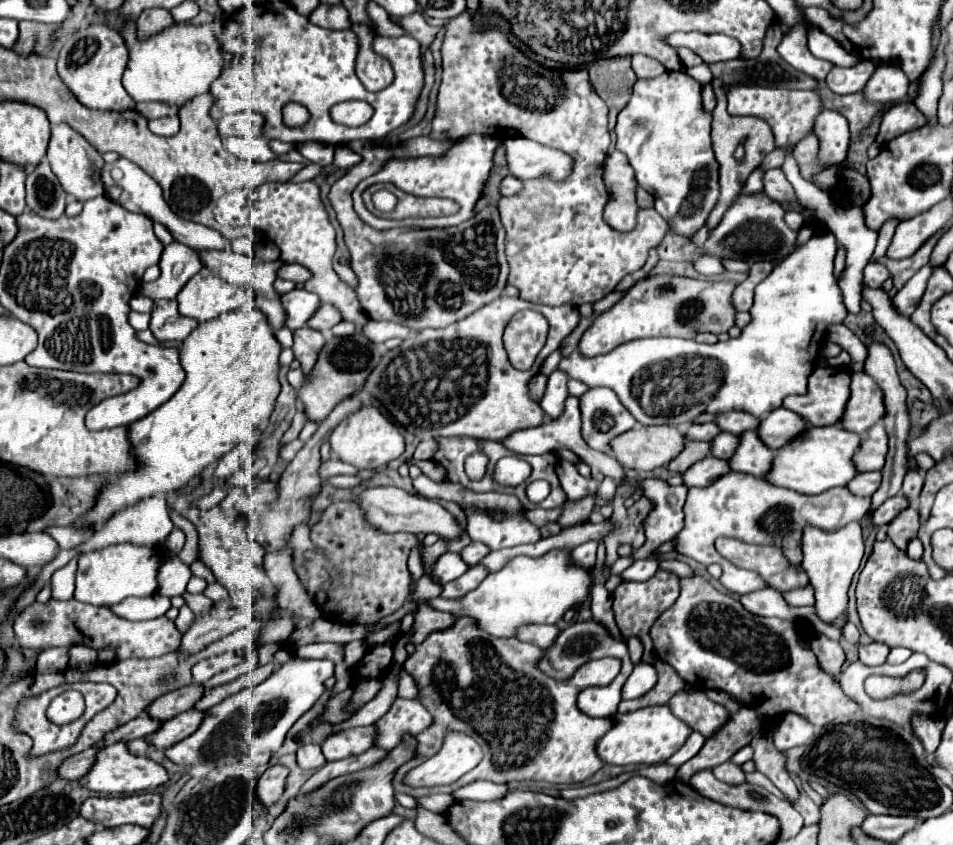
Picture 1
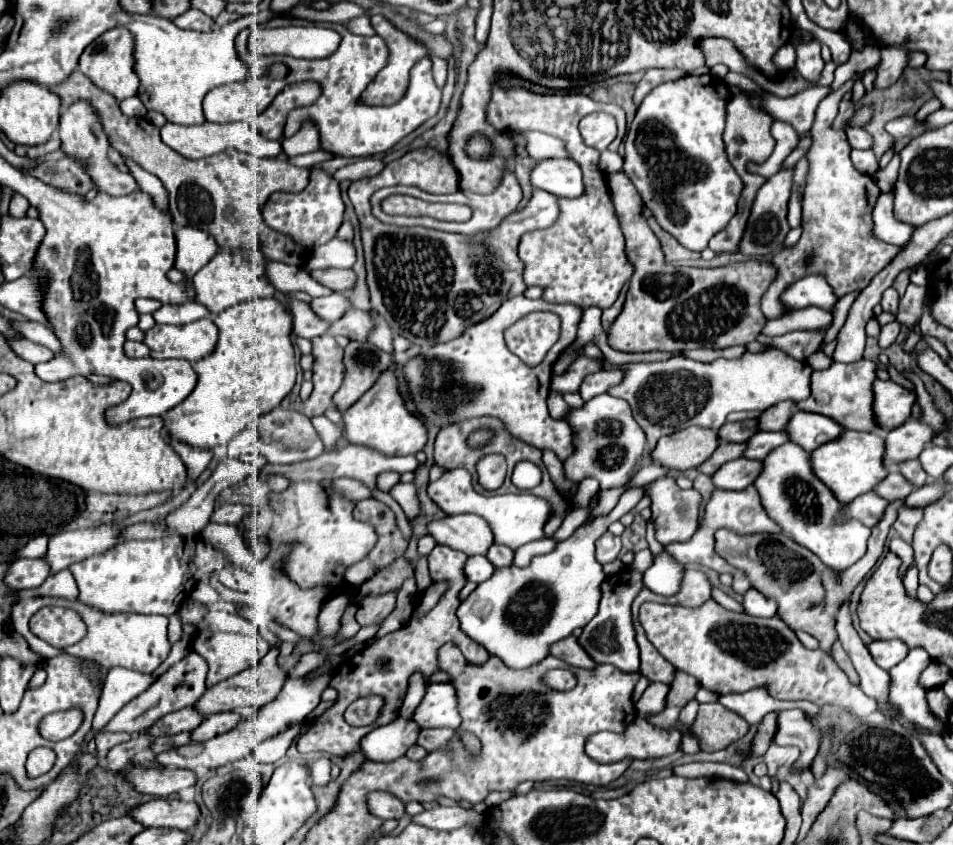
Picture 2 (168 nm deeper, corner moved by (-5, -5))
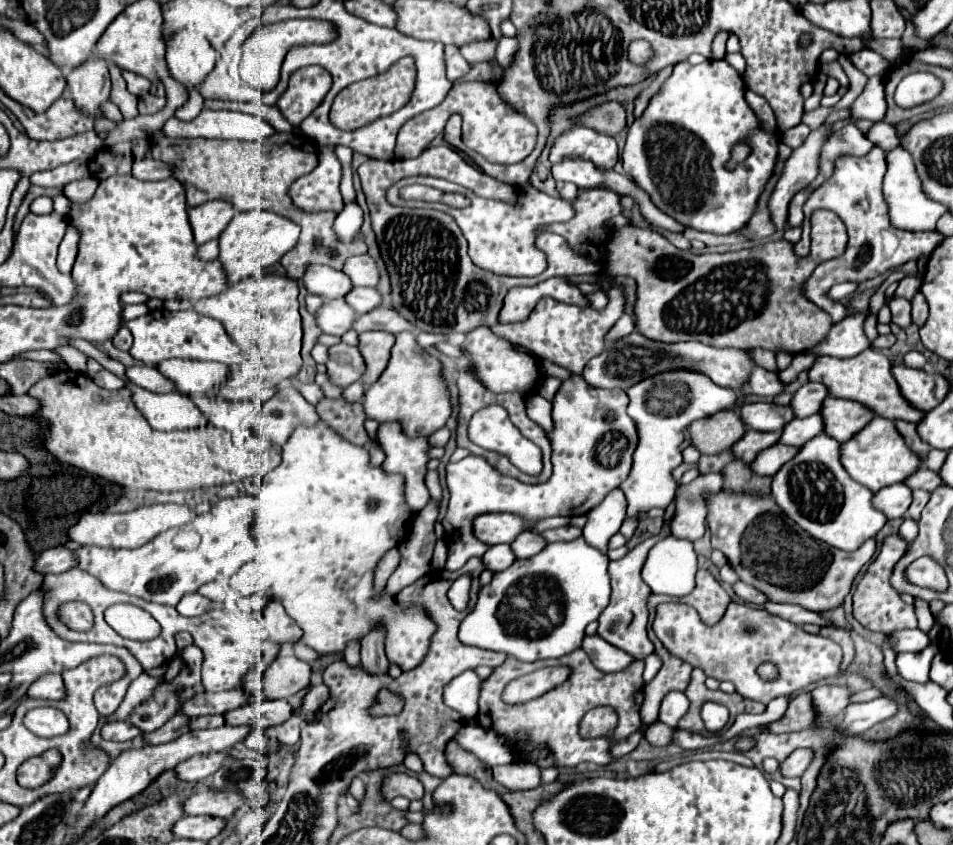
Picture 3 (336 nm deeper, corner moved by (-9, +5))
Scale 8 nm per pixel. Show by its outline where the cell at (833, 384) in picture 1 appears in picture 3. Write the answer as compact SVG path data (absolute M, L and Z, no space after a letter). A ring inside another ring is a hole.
M868 348L862 354L852 356L852 358L844 358L844 360L824 356L824 358L818 358L814 362L808 376L810 376L812 382L826 384L834 398L856 400L856 402L872 408L876 414L880 414L884 418L890 418L890 420L902 418L902 420L908 420L908 422L910 420L920 422L920 418L924 418L922 410L916 410L906 398L902 398L900 388L896 386L896 380L892 378L892 364L890 364L890 360L886 358L884 352Z

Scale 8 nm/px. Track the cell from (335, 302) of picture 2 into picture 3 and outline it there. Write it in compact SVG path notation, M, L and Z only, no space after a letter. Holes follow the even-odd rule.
M354 288L348 296L346 302L358 312L364 314L368 310L374 310L376 306L382 304L382 294L376 288Z

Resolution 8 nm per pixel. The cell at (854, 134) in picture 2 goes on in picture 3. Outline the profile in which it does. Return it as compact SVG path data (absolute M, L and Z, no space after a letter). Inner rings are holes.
M878 122L876 126L872 126L870 132L868 132L868 140L872 144L880 146L886 152L892 150L892 148L896 148L896 146L900 146L900 136L898 136L896 128L890 126L890 124L886 124L886 122Z

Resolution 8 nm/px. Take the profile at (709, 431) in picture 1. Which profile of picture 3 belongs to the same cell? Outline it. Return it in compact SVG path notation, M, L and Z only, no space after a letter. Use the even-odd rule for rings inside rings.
M756 402L756 404L744 404L740 408L740 416L746 426L760 430L760 432L774 432L782 430L792 418L792 406L778 406L772 402Z

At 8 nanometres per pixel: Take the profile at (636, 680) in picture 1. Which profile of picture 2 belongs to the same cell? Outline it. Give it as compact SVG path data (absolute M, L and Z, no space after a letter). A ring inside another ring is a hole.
M650 682L650 686L644 690L640 700L636 702L636 708L640 714L656 714L664 708L664 700L668 694L668 686L660 682Z

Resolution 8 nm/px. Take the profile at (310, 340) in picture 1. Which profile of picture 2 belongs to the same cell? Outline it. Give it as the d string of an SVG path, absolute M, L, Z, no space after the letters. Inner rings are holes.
M326 334L312 340L312 382L314 390L310 398L304 402L304 416L314 418L326 412L326 408L332 404L332 392L336 392L344 378L344 364L342 364L342 348L336 344L336 340Z

